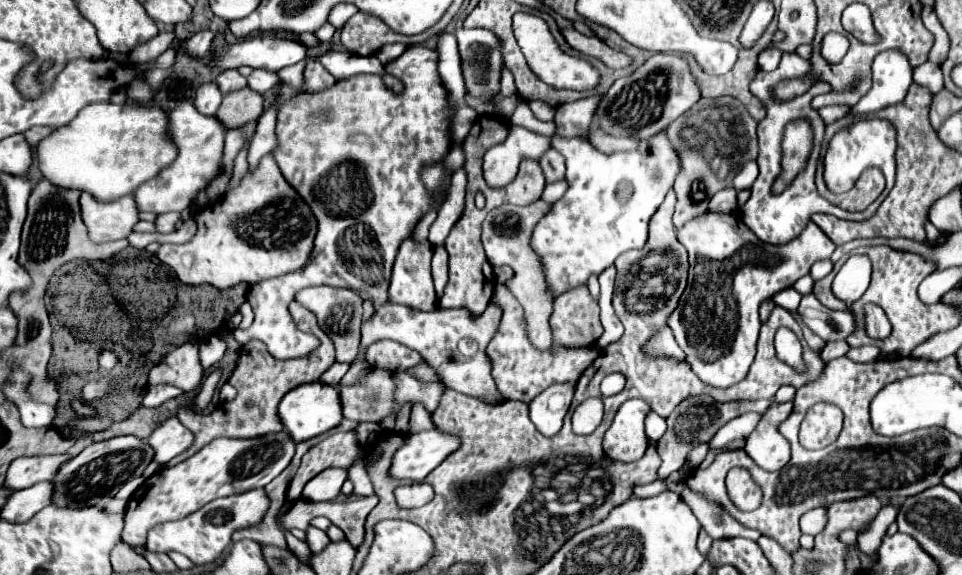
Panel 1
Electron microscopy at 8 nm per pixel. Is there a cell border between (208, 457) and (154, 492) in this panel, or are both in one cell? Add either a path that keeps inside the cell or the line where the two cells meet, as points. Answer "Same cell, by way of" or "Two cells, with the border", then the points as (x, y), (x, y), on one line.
Same cell, by way of (203, 468)

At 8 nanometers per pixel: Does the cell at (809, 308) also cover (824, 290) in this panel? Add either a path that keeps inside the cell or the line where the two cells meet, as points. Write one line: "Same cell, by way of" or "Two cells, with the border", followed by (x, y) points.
Two cells, with the border (815, 290), (816, 297), (818, 297), (818, 299), (825, 306), (827, 306), (827, 308), (830, 308), (831, 310), (846, 310), (849, 306)

